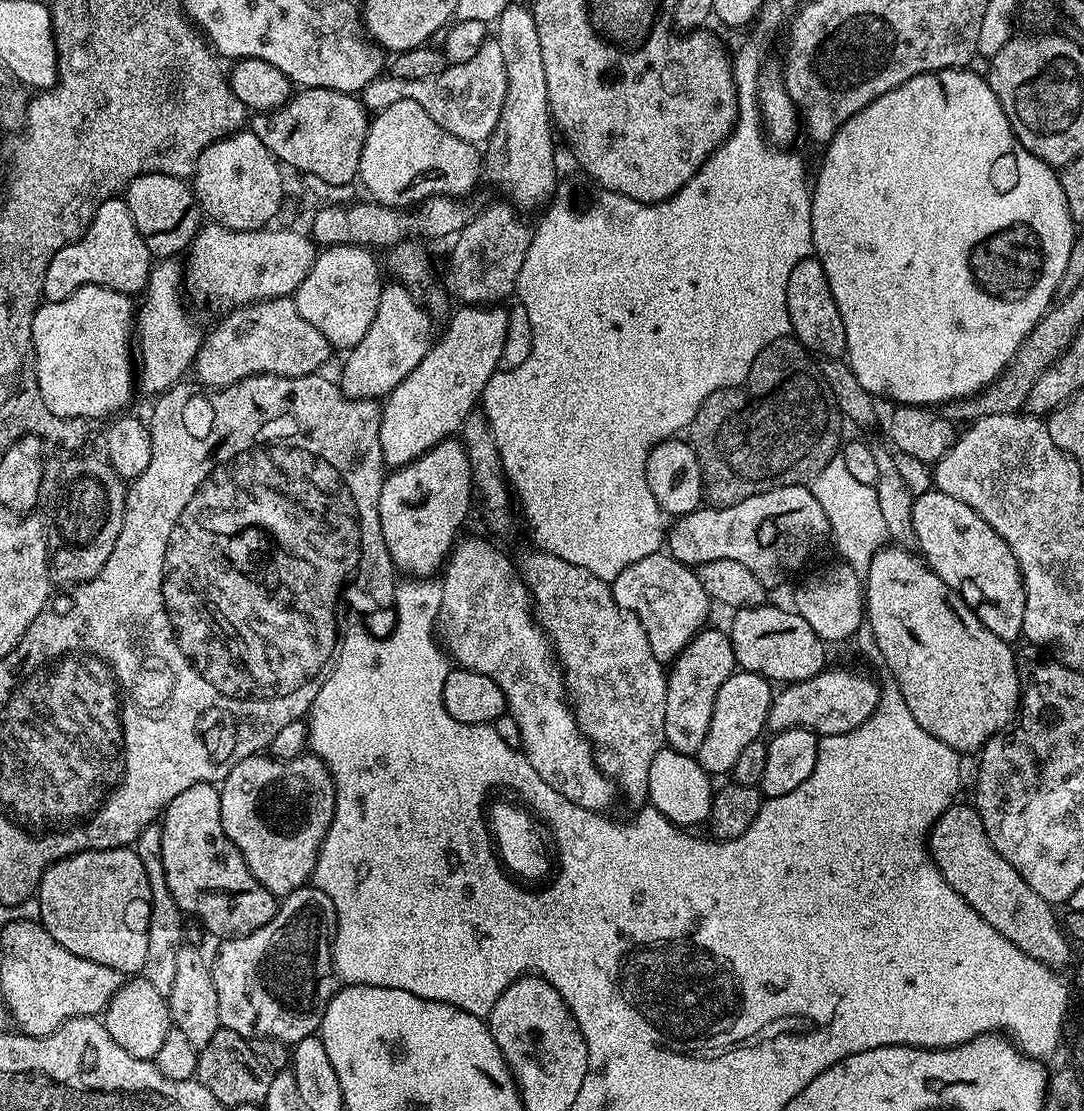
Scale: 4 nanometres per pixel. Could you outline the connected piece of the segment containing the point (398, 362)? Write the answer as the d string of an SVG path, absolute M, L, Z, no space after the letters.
M399 282L385 283L380 290L378 314L374 322L370 322L370 330L366 330L366 338L358 342L347 353L344 369L340 372L338 383L340 391L351 400L383 401L400 385L426 358L429 348L434 343L432 336L432 320L429 309L424 308L411 296L409 289Z

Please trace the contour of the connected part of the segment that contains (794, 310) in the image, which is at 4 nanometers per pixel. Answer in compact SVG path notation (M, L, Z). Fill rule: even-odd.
M809 258L798 262L790 273L790 282L786 282L786 302L795 339L804 345L809 353L824 356L820 358L840 358L845 355L846 330L842 326L842 316L830 294L830 284L826 282L826 270L822 270L820 261Z

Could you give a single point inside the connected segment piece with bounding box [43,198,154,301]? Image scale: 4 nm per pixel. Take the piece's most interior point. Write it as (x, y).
(110, 252)

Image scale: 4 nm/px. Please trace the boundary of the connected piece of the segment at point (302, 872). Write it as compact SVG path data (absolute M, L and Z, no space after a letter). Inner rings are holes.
M268 754L248 756L219 785L222 830L242 854L250 874L277 898L311 881L312 871L336 809L336 788L317 756L275 760Z

